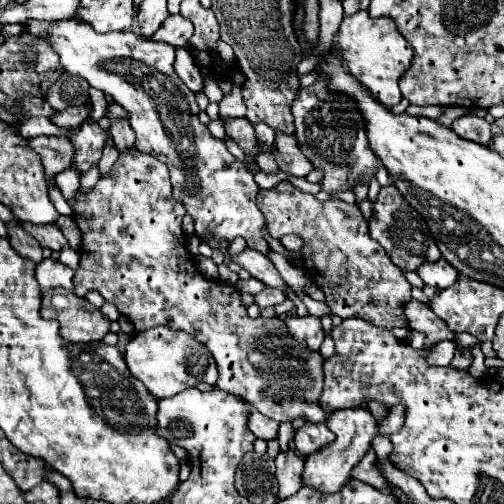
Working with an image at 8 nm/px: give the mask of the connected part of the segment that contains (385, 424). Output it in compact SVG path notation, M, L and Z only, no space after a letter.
M398 403L392 407L392 413L378 423L379 433L390 436L398 432L404 423L404 403Z

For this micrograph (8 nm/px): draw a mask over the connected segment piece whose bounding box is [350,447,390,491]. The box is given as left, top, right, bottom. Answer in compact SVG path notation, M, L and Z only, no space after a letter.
M370 447L368 452L366 453L366 457L356 465L356 469L352 469L352 475L350 475L352 479L360 479L360 481L364 483L368 483L369 485L376 485L376 487L380 487L382 491L390 491L388 487L386 487L386 479L374 469L374 450Z

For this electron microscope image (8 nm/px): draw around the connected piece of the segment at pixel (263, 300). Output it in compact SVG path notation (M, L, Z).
M264 287L258 295L256 295L256 303L264 309L264 307L274 307L278 303L282 303L286 299L286 295L282 293L282 289L274 289L274 287Z

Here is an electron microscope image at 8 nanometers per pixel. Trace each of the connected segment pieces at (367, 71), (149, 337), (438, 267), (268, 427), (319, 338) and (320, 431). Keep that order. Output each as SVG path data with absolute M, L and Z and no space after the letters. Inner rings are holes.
M366 11L344 17L338 31L338 47L350 73L372 93L372 97L378 103L382 103L384 107L392 107L402 101L398 81L410 67L414 51L408 45L408 41L400 35L392 19L388 17L372 19Z
M154 327L152 331L136 333L126 347L124 359L130 373L140 379L156 399L172 397L188 387L196 387L198 383L208 383L214 387L218 379L218 369L210 351L206 351L206 347L196 343L190 335L166 331L166 327Z
M440 259L436 263L424 263L418 269L418 275L424 279L426 285L436 289L452 287L458 281L458 271L450 263L446 263L446 259Z
M252 407L252 419L248 419L248 427L258 439L264 439L264 441L278 439L278 423L260 415L254 407Z
M306 315L306 317L288 317L288 331L292 331L294 339L304 339L308 343L308 347L312 349L320 349L322 341L324 341L324 329L318 317Z
M304 423L294 437L296 449L306 457L320 451L324 445L332 441L334 441L334 433L326 427L326 423Z

